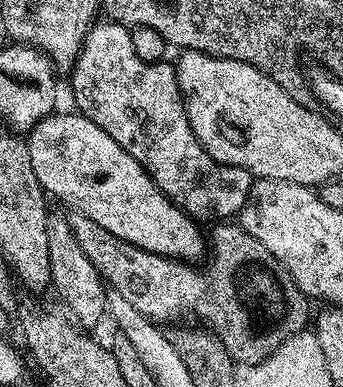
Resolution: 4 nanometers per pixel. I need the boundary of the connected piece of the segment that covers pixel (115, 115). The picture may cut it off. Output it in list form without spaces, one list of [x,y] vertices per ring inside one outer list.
[[[114,22],[92,23],[91,29],[83,40],[83,49],[75,59],[75,66],[69,73],[71,79],[71,96],[82,115],[89,117],[121,150],[133,154],[137,162],[145,169],[147,175],[166,196],[192,220],[204,222],[223,222],[228,218],[238,217],[251,193],[253,177],[244,168],[218,164],[201,146],[193,134],[187,117],[187,105],[179,93],[179,83],[175,77],[174,67],[167,62],[150,64],[137,58],[127,24]]]

